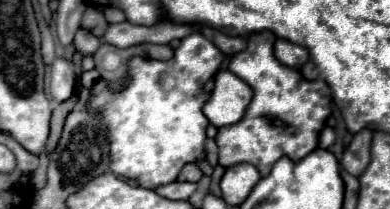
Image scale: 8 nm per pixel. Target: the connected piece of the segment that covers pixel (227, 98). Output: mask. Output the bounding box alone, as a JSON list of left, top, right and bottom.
[203,70,251,128]

